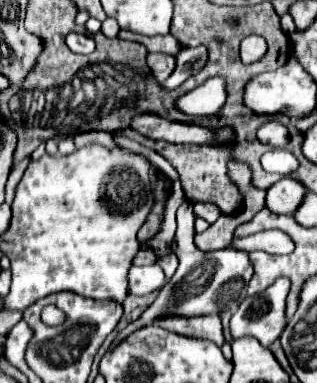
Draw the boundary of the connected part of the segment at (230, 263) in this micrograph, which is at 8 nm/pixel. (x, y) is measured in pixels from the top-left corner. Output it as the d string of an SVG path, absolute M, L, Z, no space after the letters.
M184 200L176 213L177 229L171 242L171 250L178 258L178 270L176 274L158 290L156 300L140 314L138 320L130 322L124 330L118 332L116 340L112 342L110 350L114 350L124 336L130 336L132 332L156 324L160 318L168 316L180 316L180 318L194 318L194 316L208 316L208 314L218 314L222 310L230 310L236 304L240 304L246 298L246 286L252 276L252 264L248 260L248 254L236 252L232 248L224 250L212 250L212 252L202 252L194 246L194 222L195 216L192 212L192 202Z

